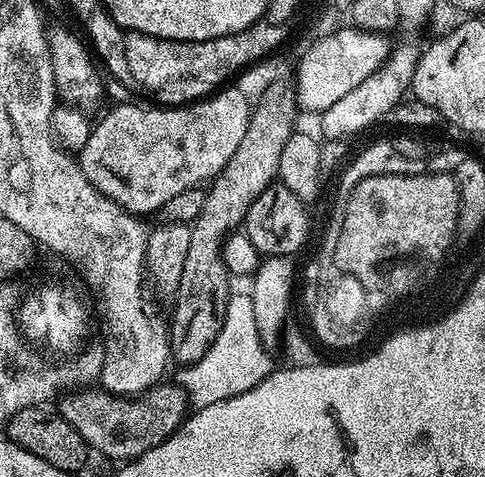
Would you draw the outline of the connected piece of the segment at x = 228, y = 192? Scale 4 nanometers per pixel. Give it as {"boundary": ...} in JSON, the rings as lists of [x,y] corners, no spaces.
{"boundary":[[[277,85],[268,91],[260,103],[259,112],[250,119],[246,137],[240,148],[219,175],[211,180],[204,197],[200,216],[191,224],[192,240],[182,265],[182,277],[178,288],[180,304],[176,307],[176,321],[170,325],[175,358],[181,364],[197,363],[216,343],[224,324],[228,300],[234,294],[233,280],[224,263],[226,240],[245,222],[247,211],[255,199],[272,183],[277,182],[282,149],[297,126],[292,114],[298,111],[293,85]]]}

